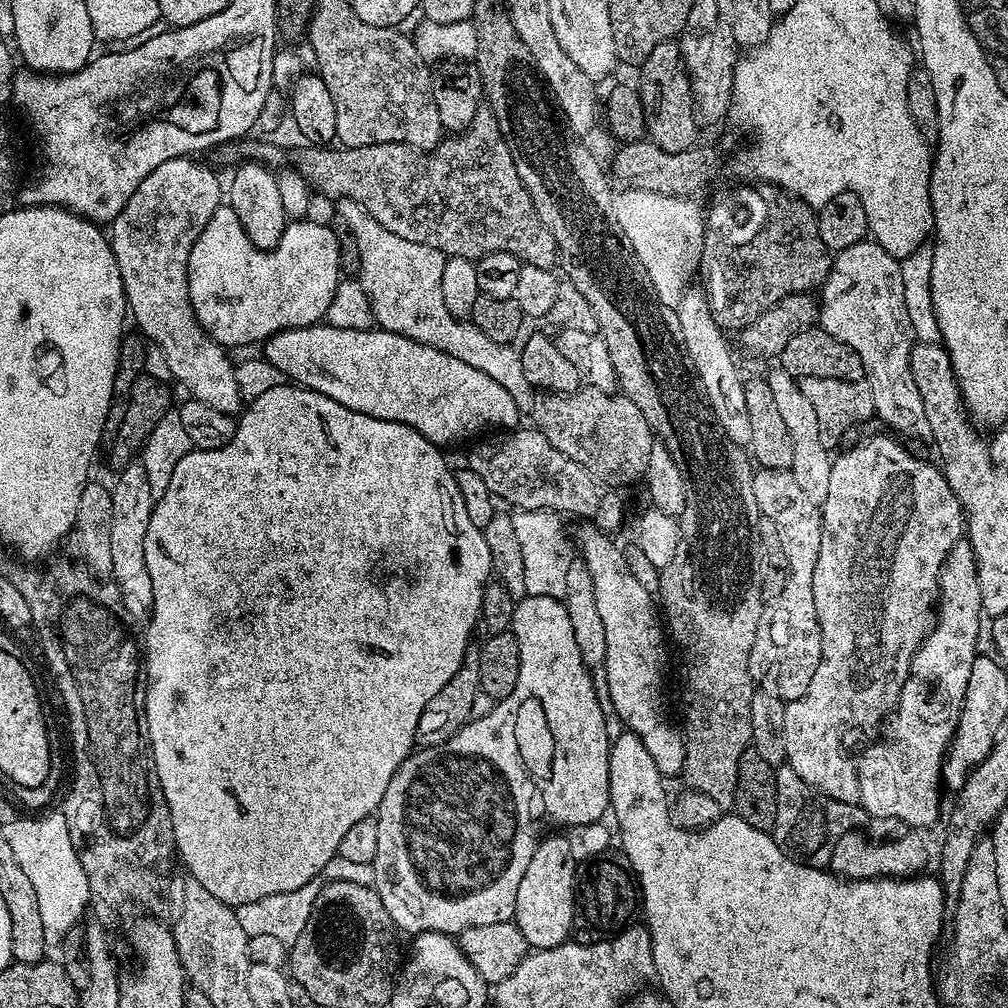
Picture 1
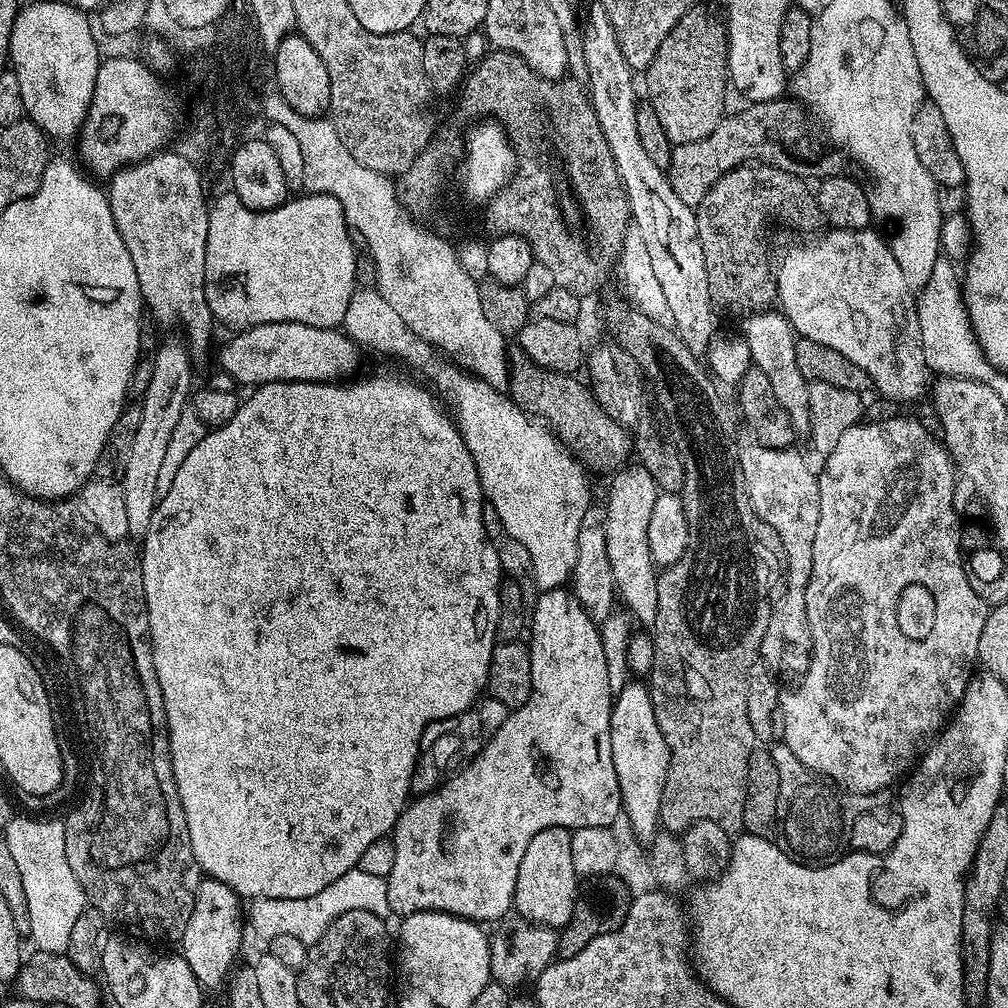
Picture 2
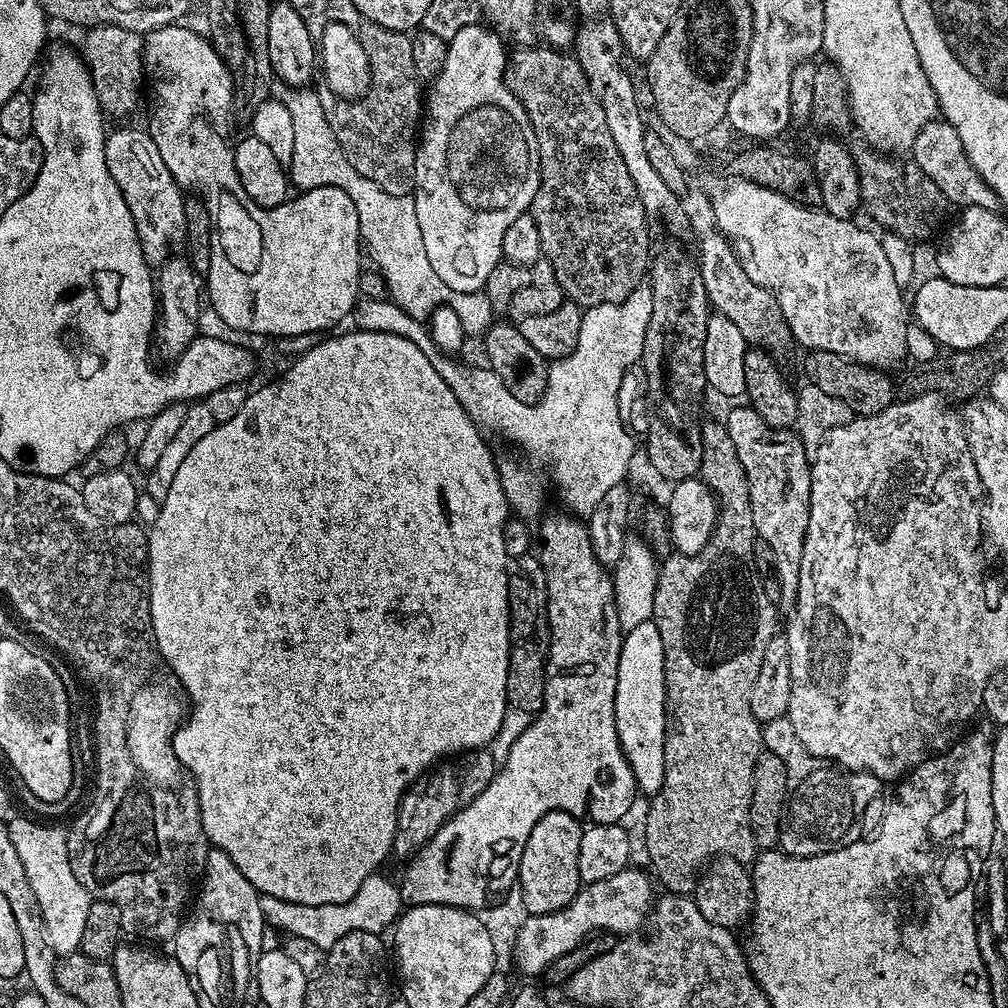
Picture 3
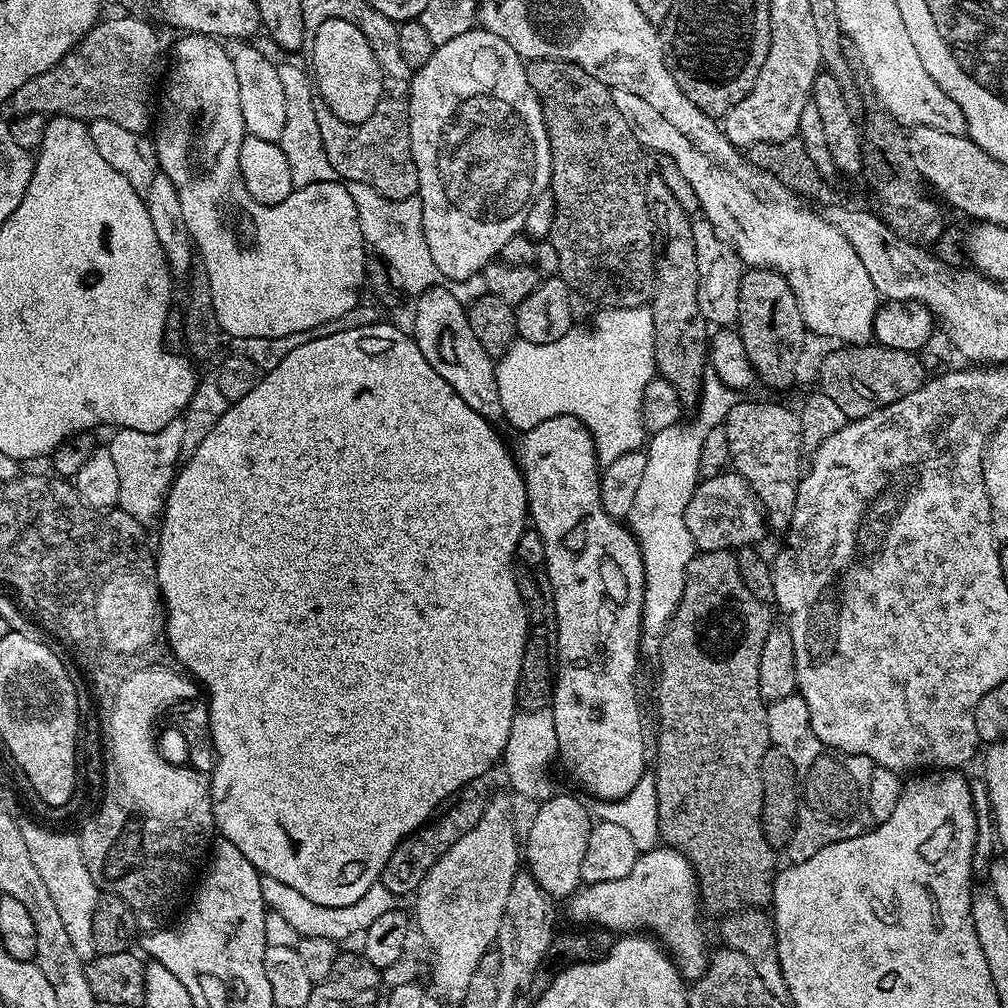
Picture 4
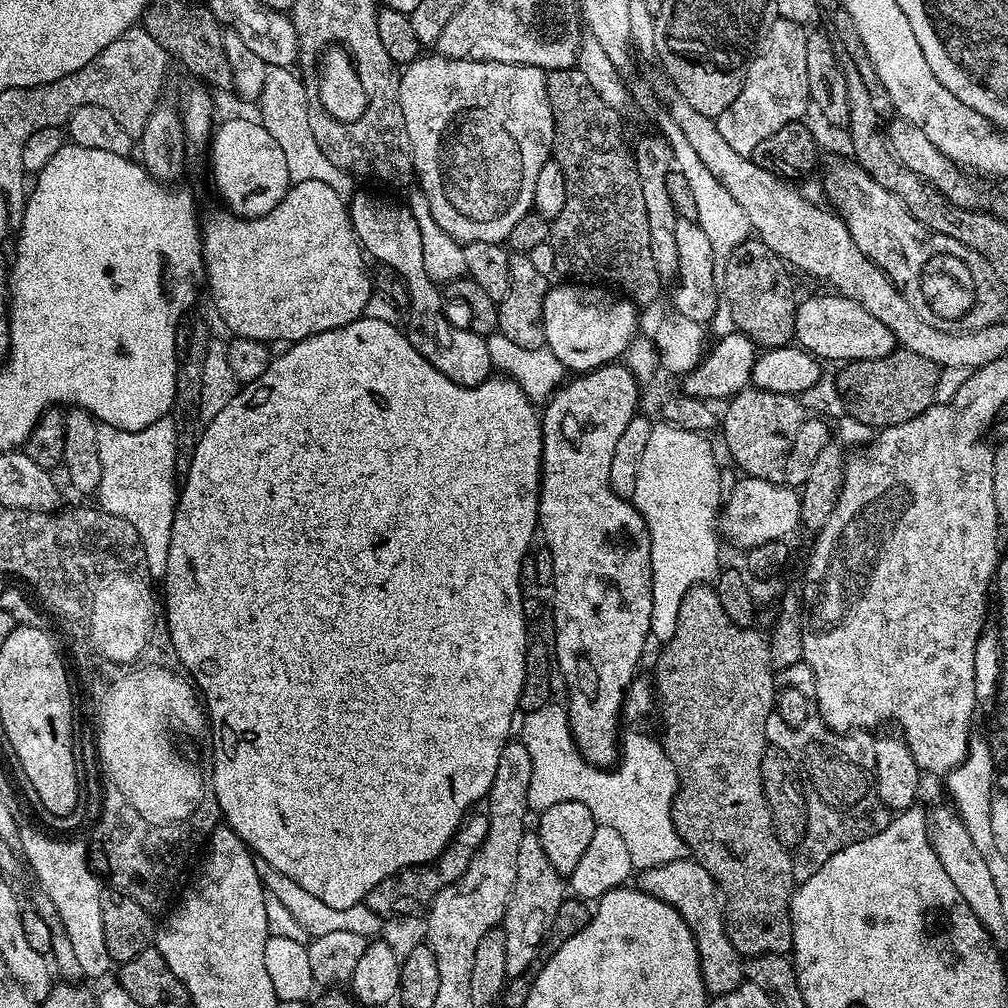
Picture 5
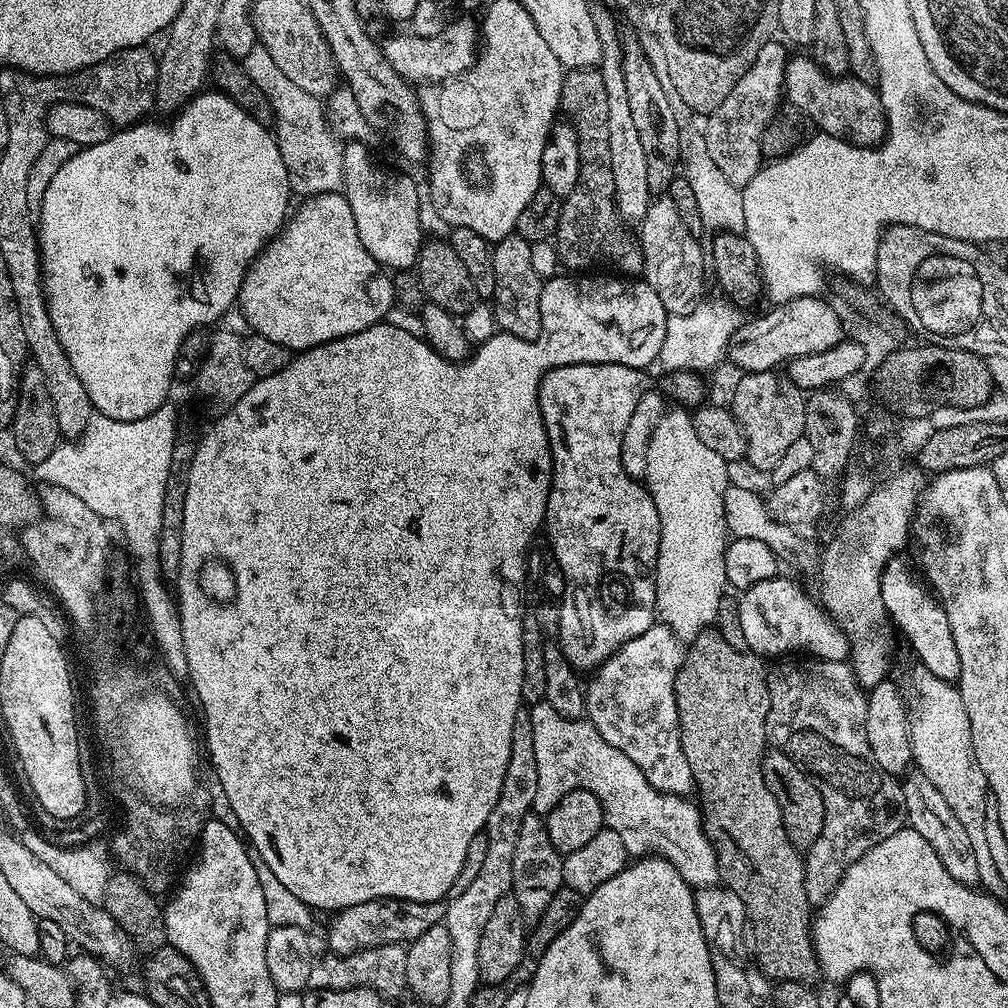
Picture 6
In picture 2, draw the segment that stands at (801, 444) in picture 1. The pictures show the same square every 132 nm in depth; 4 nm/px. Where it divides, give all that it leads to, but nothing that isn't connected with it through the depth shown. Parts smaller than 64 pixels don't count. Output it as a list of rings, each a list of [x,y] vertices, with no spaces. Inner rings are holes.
[[[765,310],[753,312],[743,322],[743,340],[748,343],[751,363],[765,372],[778,403],[786,414],[790,414],[790,422],[796,427],[797,433],[804,434],[811,429],[810,422],[810,390],[809,380],[798,370],[798,358],[794,355],[798,339],[792,330],[791,324],[779,310]]]

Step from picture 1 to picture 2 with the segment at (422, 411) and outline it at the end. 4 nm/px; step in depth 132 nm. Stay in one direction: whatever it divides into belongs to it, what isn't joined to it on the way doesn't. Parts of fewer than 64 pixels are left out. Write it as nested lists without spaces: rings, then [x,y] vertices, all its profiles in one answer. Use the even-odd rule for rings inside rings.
[[[289,320],[246,328],[233,336],[236,337],[226,341],[220,352],[219,367],[232,375],[240,386],[274,382],[336,382],[353,375],[351,372],[359,366],[362,355],[361,349],[343,331]]]

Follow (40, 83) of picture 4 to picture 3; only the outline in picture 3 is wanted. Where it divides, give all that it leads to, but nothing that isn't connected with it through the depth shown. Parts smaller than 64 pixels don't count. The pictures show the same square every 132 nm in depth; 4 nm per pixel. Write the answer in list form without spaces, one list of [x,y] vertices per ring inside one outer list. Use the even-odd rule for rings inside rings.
[[[98,24],[83,33],[84,65],[90,70],[100,111],[112,116],[128,116],[140,100],[140,83],[145,83],[144,36],[117,24]]]

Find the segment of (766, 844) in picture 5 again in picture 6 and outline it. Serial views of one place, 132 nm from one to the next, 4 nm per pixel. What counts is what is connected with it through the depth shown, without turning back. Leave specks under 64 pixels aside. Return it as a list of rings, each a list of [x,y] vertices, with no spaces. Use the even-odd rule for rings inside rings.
[[[705,630],[690,641],[687,645],[684,661],[676,675],[674,682],[674,698],[678,706],[678,722],[680,723],[680,737],[682,738],[682,754],[686,754],[686,762],[690,762],[690,774],[695,791],[700,792],[699,803],[702,805],[702,819],[704,821],[704,833],[710,838],[714,850],[718,854],[718,870],[723,887],[729,888],[738,898],[742,898],[742,906],[746,906],[748,915],[748,927],[750,940],[754,945],[756,965],[767,976],[769,981],[779,982],[782,980],[799,980],[812,982],[820,972],[820,963],[816,960],[816,951],[812,945],[812,921],[814,919],[814,906],[806,898],[806,878],[804,877],[804,857],[801,849],[793,846],[786,838],[786,826],[782,826],[782,810],[778,810],[778,802],[774,802],[774,794],[766,786],[762,778],[762,758],[766,751],[768,731],[766,730],[766,718],[770,710],[770,690],[768,689],[768,677],[766,675],[765,661],[752,651],[743,652],[734,650],[726,638],[722,638],[719,631]]]

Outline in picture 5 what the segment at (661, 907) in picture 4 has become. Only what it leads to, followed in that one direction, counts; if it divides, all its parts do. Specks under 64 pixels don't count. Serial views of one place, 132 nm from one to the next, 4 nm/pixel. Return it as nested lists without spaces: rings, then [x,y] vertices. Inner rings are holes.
[[[685,858],[666,862],[662,866],[643,869],[639,876],[640,891],[674,906],[674,910],[678,910],[678,914],[682,914],[686,926],[690,926],[690,930],[694,934],[696,949],[700,955],[704,989],[708,991],[709,997],[730,994],[730,990],[745,983],[745,961],[734,946],[732,939],[728,937],[722,897],[712,875],[695,858]]]

